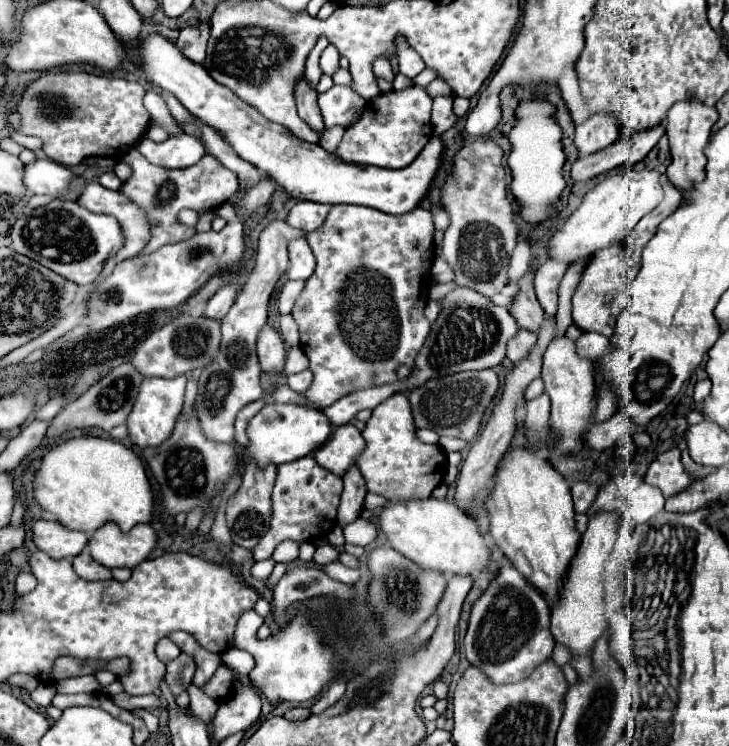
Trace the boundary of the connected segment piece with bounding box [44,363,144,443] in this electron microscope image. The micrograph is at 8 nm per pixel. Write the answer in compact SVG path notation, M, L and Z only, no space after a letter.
M122 363L120 367L110 371L104 379L100 379L96 385L92 385L84 395L80 395L78 399L70 401L68 407L62 409L52 419L52 425L48 427L44 443L48 439L52 439L52 437L62 435L64 431L70 431L70 429L100 427L104 431L112 431L116 425L126 423L126 419L128 419L128 415L132 411L134 399L138 397L138 385L142 385L142 381L144 381L144 377L138 375L138 371L134 371L134 367L130 367L130 363Z

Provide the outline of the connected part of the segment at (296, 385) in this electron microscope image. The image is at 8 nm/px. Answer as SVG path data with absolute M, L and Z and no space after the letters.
M302 371L302 373L296 373L296 375L288 375L288 387L298 391L298 393L304 393L312 383L312 372Z

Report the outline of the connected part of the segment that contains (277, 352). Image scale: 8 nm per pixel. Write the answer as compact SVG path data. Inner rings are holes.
M272 325L262 327L262 333L258 333L256 351L258 351L262 371L278 371L284 367L284 357L286 357L284 341Z

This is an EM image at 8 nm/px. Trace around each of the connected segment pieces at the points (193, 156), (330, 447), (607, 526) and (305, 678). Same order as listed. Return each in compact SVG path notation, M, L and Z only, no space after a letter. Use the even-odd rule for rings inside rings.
M178 135L170 137L164 143L154 143L148 137L144 137L136 149L154 165L166 167L166 169L186 169L202 159L206 153L202 143L192 135Z
M354 425L338 427L324 447L314 451L314 459L334 475L346 475L350 467L356 465L356 459L366 449L364 437Z
M606 511L606 515L590 515L588 529L582 535L578 553L570 565L570 571L566 573L566 581L562 587L562 597L558 607L552 611L552 635L556 643L562 643L570 649L572 657L584 657L592 655L596 641L606 631L606 619L604 619L604 563L608 559L608 553L612 551L612 545L616 541L620 523L624 515L618 511Z
M254 610L244 611L238 619L234 633L234 647L248 651L256 661L256 667L248 673L250 683L262 693L262 697L268 699L272 707L276 707L280 701L304 703L314 699L322 691L322 687L334 677L332 651L328 651L320 643L320 635L300 615L286 627L276 631L272 637L260 641L256 639L256 633L263 622L263 618Z

